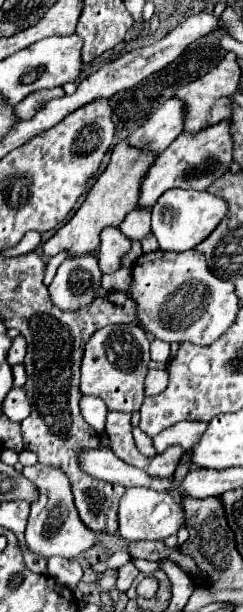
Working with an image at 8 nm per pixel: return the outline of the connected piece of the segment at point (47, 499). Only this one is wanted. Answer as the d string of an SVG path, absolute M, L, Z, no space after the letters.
M33 464L23 468L23 476L31 480L31 484L35 484L39 492L39 498L31 504L31 514L27 518L27 530L25 530L25 540L31 552L43 554L45 558L51 558L51 556L75 558L77 554L83 554L89 548L97 546L97 534L87 530L83 522L79 522L79 514L73 504L71 482L63 470L47 464Z

